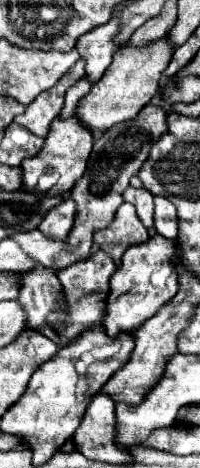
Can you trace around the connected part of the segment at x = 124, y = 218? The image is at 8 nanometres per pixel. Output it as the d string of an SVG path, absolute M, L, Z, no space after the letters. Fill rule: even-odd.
M123 203L115 213L113 223L107 229L95 233L95 243L101 247L101 251L111 255L115 263L121 263L121 257L127 247L139 245L147 239L149 233L139 221L135 207L131 203Z

